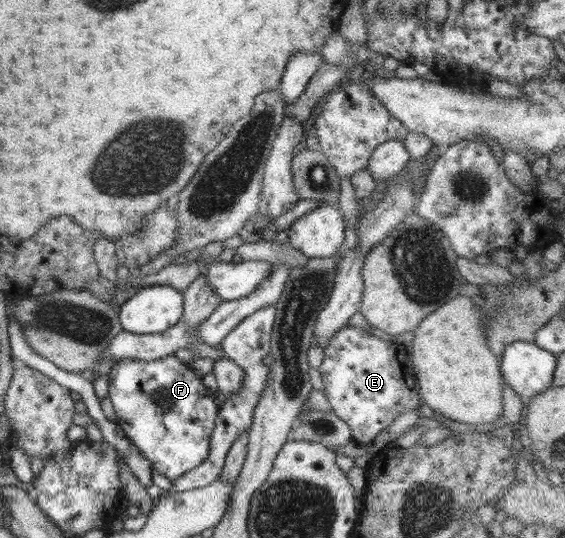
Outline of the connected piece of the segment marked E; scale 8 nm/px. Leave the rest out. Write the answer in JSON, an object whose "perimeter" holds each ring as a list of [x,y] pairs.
{"perimeter":[[[349,325],[342,328],[332,336],[332,341],[324,349],[324,360],[318,370],[324,382],[324,394],[332,406],[332,411],[348,424],[354,440],[362,445],[370,445],[374,438],[383,434],[388,425],[403,412],[419,408],[421,398],[414,384],[410,351],[400,344],[382,341],[380,334],[376,332],[366,332],[362,328]]]}

